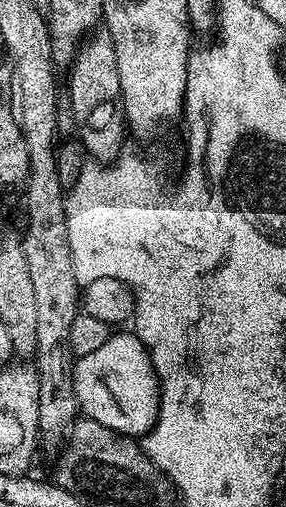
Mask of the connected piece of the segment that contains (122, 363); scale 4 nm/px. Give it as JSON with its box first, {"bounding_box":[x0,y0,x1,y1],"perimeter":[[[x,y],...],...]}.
{"bounding_box":[74,333,158,436],"perimeter":[[[111,333],[108,340],[96,352],[88,352],[88,356],[77,359],[74,363],[74,383],[76,384],[76,400],[79,411],[85,417],[96,420],[96,424],[104,424],[104,428],[112,428],[117,434],[127,436],[145,436],[153,430],[158,421],[158,377],[154,374],[154,365],[146,345],[137,334]]]}

